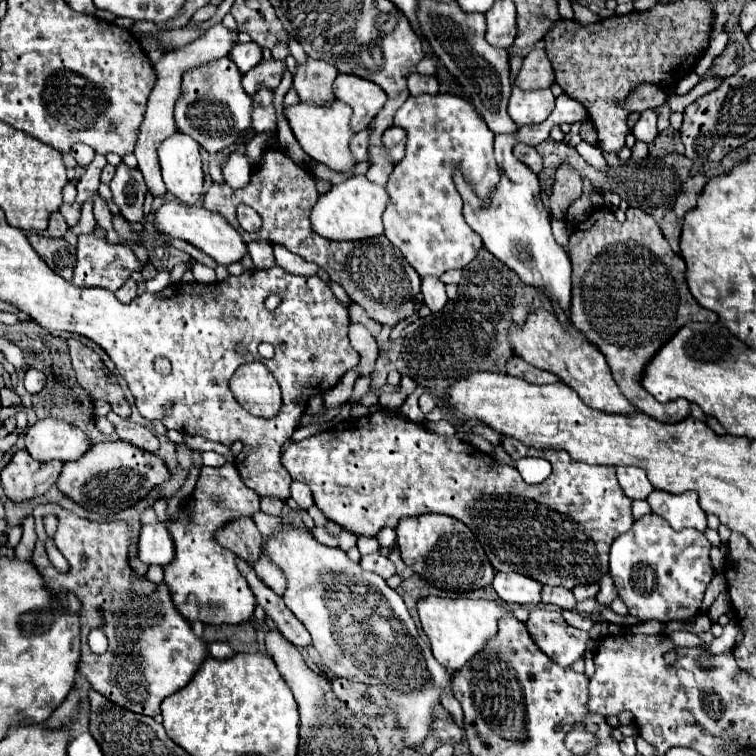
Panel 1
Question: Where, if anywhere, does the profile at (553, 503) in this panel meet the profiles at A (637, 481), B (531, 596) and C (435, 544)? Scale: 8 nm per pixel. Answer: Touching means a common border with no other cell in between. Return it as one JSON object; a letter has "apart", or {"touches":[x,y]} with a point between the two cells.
{"A":{"touches":[620,486]},"B":{"touches":[521,574]},"C":{"touches":[461,522]}}

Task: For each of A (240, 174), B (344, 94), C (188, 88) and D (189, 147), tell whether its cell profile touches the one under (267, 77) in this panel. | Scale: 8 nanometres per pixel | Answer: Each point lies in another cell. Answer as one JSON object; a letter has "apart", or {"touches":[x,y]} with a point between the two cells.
{"A":"apart","B":"apart","C":{"touches":[243,89]},"D":"apart"}

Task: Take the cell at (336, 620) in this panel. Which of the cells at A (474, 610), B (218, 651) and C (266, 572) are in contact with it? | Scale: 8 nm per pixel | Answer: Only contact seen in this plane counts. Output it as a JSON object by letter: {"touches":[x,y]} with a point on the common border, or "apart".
{"A":{"touches":[436,660]},"B":"apart","C":{"touches":[279,568]}}

